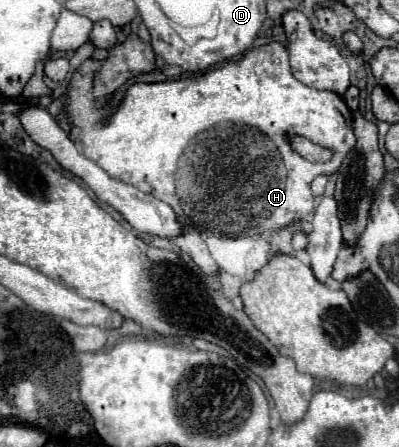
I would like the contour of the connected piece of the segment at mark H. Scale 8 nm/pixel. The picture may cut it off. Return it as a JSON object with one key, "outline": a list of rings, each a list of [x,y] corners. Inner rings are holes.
{"outline":[[[278,42],[252,48],[244,54],[244,58],[236,62],[226,62],[222,64],[222,68],[208,70],[200,76],[154,82],[154,84],[136,82],[126,90],[124,100],[120,102],[120,106],[108,118],[106,124],[90,128],[90,130],[82,130],[80,134],[82,154],[94,160],[112,178],[122,180],[130,186],[136,186],[142,192],[148,192],[164,200],[166,204],[174,208],[174,212],[186,226],[200,232],[212,232],[218,236],[260,236],[266,230],[284,228],[290,222],[302,220],[308,214],[312,214],[314,210],[314,196],[310,190],[312,180],[320,174],[330,176],[338,172],[348,150],[352,150],[355,144],[356,138],[354,138],[350,122],[336,108],[336,94],[328,90],[310,88],[302,84],[300,80],[296,80],[290,72],[288,50]],[[210,128],[212,130],[218,128],[220,166],[216,156],[214,170],[212,170],[212,186],[208,186],[208,192],[206,192],[206,204],[186,214],[176,196],[176,186],[174,186],[176,166],[186,144],[194,136]],[[294,136],[304,136],[320,146],[332,148],[336,154],[332,156],[332,160],[324,164],[312,164],[292,150],[290,138]]]}

